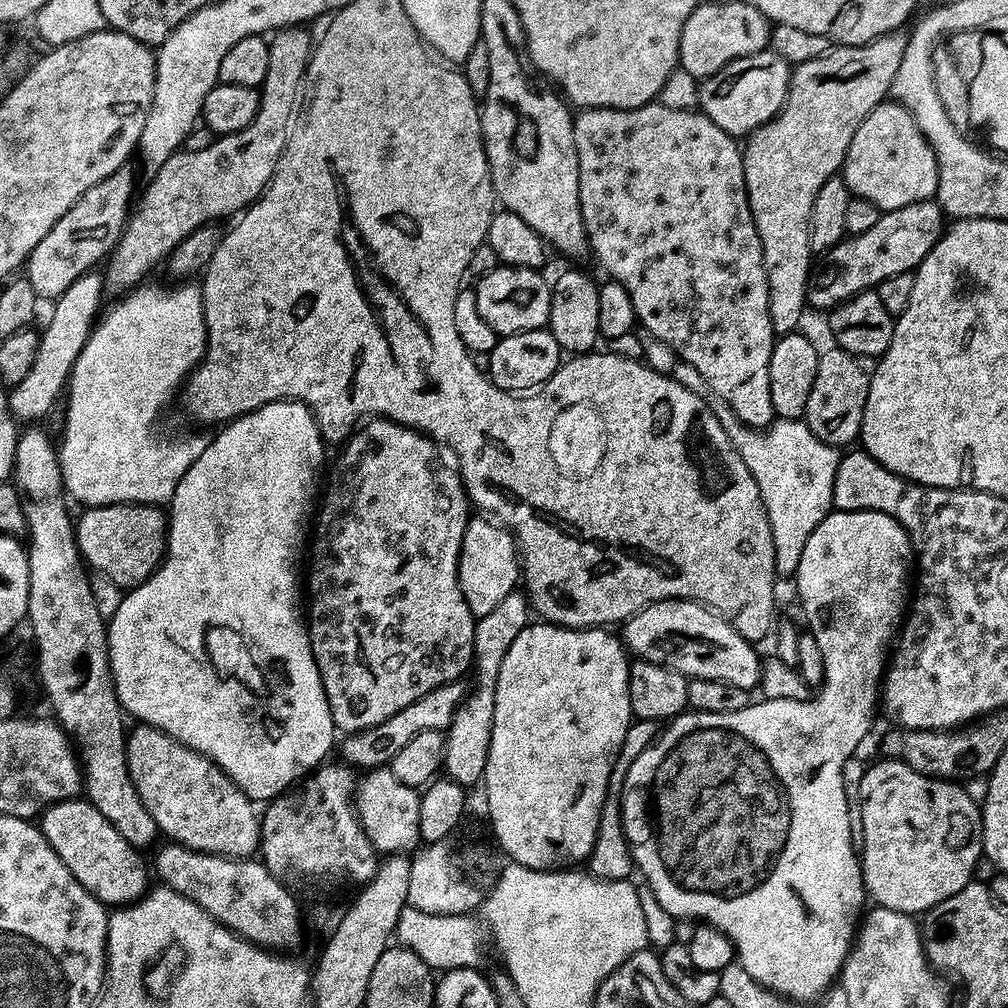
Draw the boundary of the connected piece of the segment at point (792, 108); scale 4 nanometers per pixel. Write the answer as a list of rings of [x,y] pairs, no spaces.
[[[897,30],[887,36],[879,36],[868,44],[833,47],[818,58],[810,58],[795,65],[788,78],[788,93],[779,114],[762,127],[749,132],[743,141],[746,194],[764,251],[768,309],[773,333],[787,334],[801,327],[800,319],[808,304],[808,274],[814,264],[808,233],[814,198],[818,195],[818,190],[822,190],[824,183],[843,169],[846,150],[850,146],[850,138],[854,138],[854,130],[858,130],[866,114],[885,103],[886,97],[891,93],[894,74],[898,72],[907,41],[907,35]]]

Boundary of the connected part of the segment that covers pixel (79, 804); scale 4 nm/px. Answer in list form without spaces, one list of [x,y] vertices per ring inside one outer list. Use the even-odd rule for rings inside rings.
[[[73,798],[51,804],[39,817],[38,827],[50,842],[54,854],[58,854],[58,858],[62,858],[62,862],[66,862],[70,874],[74,874],[74,878],[78,878],[78,882],[82,882],[82,886],[86,886],[86,890],[90,890],[90,894],[94,894],[94,898],[98,898],[101,904],[105,906],[131,904],[149,891],[149,865],[147,868],[143,858],[139,856],[141,853],[134,845],[126,842],[126,838],[122,834],[118,834],[118,830],[114,826],[110,826],[110,822],[106,818],[102,818],[102,814],[98,810],[94,810],[91,799]]]

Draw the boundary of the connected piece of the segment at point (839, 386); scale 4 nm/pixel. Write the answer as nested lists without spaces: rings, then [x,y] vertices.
[[[829,346],[820,352],[818,374],[814,374],[814,386],[810,386],[810,398],[806,398],[803,421],[822,442],[833,446],[848,446],[860,434],[866,398],[868,397],[869,373],[857,357],[841,348]]]

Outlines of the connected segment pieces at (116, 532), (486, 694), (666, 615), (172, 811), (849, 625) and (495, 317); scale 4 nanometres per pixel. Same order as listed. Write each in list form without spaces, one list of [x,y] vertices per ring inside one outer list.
[[[104,502],[99,506],[88,506],[75,521],[76,545],[80,547],[85,565],[93,573],[114,582],[122,590],[131,590],[148,576],[155,572],[164,559],[164,545],[166,543],[166,516],[159,507],[137,502]]]
[[[517,590],[506,594],[506,598],[502,598],[502,602],[498,602],[498,606],[494,606],[494,610],[490,610],[490,614],[477,619],[476,629],[474,630],[474,650],[472,651],[474,667],[470,672],[472,688],[470,684],[470,691],[458,706],[454,718],[444,732],[444,765],[442,768],[449,780],[471,786],[471,784],[479,785],[484,779],[486,762],[490,754],[492,727],[494,726],[494,698],[498,686],[498,670],[502,666],[502,658],[506,658],[506,650],[510,650],[510,646],[514,646],[514,638],[518,638],[518,634],[522,634],[522,630],[528,627],[530,623],[528,612],[530,613],[530,601],[523,591]]]
[[[659,600],[653,604],[647,604],[641,612],[635,612],[623,621],[623,628],[623,643],[633,657],[673,668],[675,672],[681,672],[683,676],[689,678],[693,676],[714,678],[749,690],[759,685],[762,657],[760,658],[759,654],[752,649],[755,648],[753,641],[742,638],[742,634],[738,634],[738,630],[734,630],[732,624],[716,615],[712,609],[705,608],[703,604],[697,604],[695,600]]]
[[[140,724],[127,733],[124,762],[142,806],[169,841],[215,856],[257,855],[262,823],[257,805],[214,761],[149,724]]]
[[[829,511],[822,523],[812,531],[810,538],[806,538],[806,546],[802,550],[802,558],[794,577],[796,592],[800,595],[800,604],[808,619],[807,631],[818,643],[830,646],[831,659],[824,666],[824,683],[820,685],[814,698],[806,701],[764,698],[760,700],[761,704],[750,702],[742,710],[734,710],[734,714],[706,714],[685,710],[673,720],[667,721],[665,728],[668,729],[633,756],[632,763],[628,765],[620,811],[624,814],[624,833],[628,839],[628,847],[632,849],[632,863],[644,875],[643,883],[654,890],[662,909],[668,911],[672,917],[689,916],[692,920],[704,920],[700,922],[724,932],[731,940],[738,962],[746,970],[746,974],[750,974],[750,978],[758,981],[764,988],[771,988],[785,998],[801,998],[800,996],[807,994],[808,984],[828,986],[835,981],[832,980],[835,976],[837,979],[841,975],[866,904],[860,857],[851,842],[850,810],[847,809],[846,790],[843,789],[843,766],[848,759],[857,755],[856,747],[867,738],[868,731],[872,728],[872,715],[878,712],[878,697],[886,675],[886,657],[890,652],[887,644],[893,643],[898,625],[910,604],[908,563],[912,558],[914,560],[914,551],[908,532],[893,516],[881,512]]]
[[[497,266],[490,274],[475,281],[474,291],[478,302],[478,314],[486,318],[486,326],[496,331],[497,337],[513,336],[519,332],[529,332],[544,328],[550,318],[549,281],[540,277],[534,268],[510,268]]]

